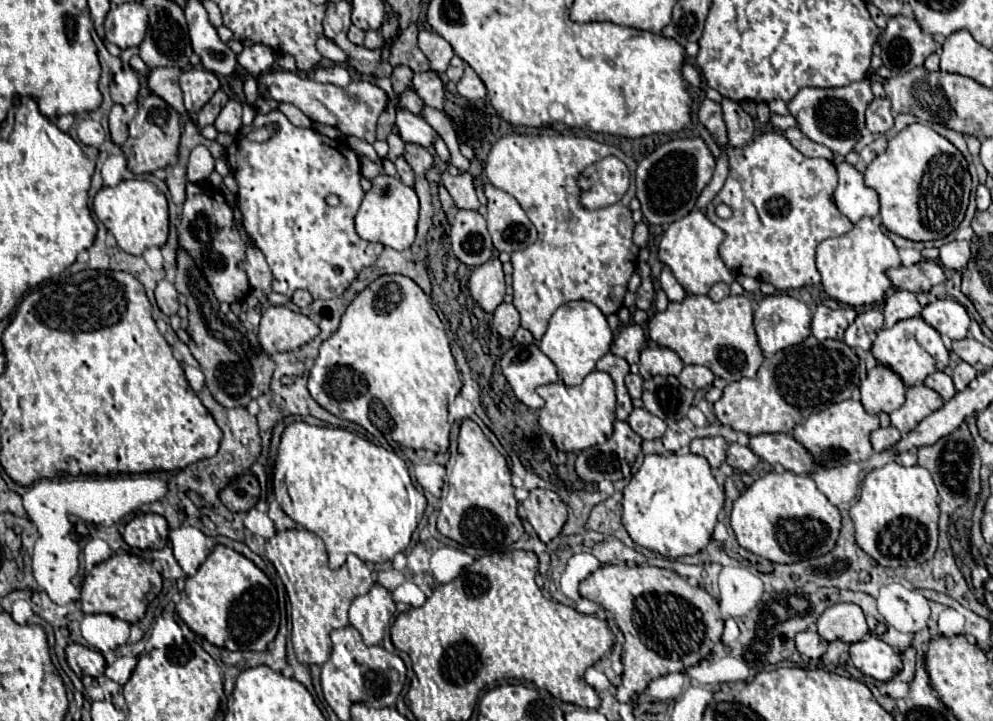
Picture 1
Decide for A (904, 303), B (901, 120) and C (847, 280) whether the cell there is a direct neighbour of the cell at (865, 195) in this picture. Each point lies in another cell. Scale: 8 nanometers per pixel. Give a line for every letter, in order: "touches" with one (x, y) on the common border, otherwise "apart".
A: apart
B: apart
C: touches (863, 217)

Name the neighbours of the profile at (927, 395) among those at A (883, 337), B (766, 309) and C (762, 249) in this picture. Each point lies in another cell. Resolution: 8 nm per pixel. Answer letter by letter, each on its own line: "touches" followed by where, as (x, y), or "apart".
A: touches (915, 385)
B: apart
C: apart

